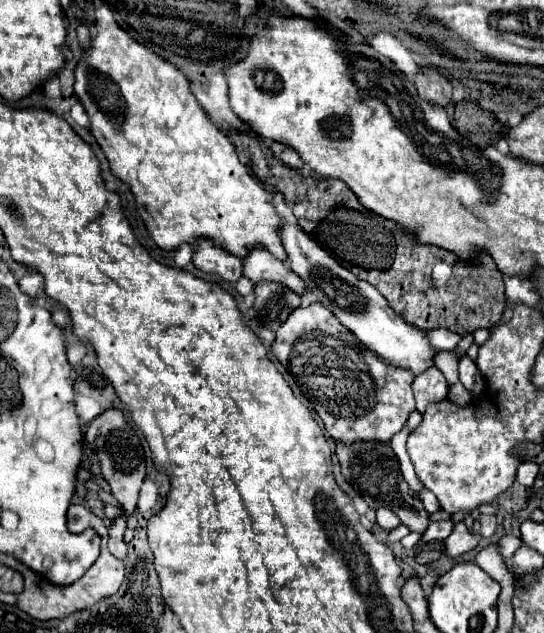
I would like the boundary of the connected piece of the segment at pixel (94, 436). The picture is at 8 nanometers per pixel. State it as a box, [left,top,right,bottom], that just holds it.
[84,409,146,559]

